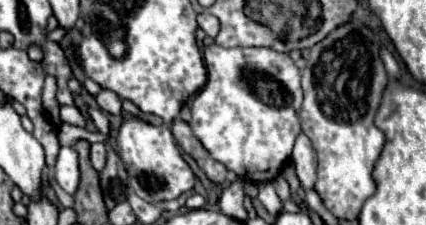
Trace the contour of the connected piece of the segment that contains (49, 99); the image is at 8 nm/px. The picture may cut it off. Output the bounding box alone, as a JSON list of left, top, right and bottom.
[42,77,60,125]

